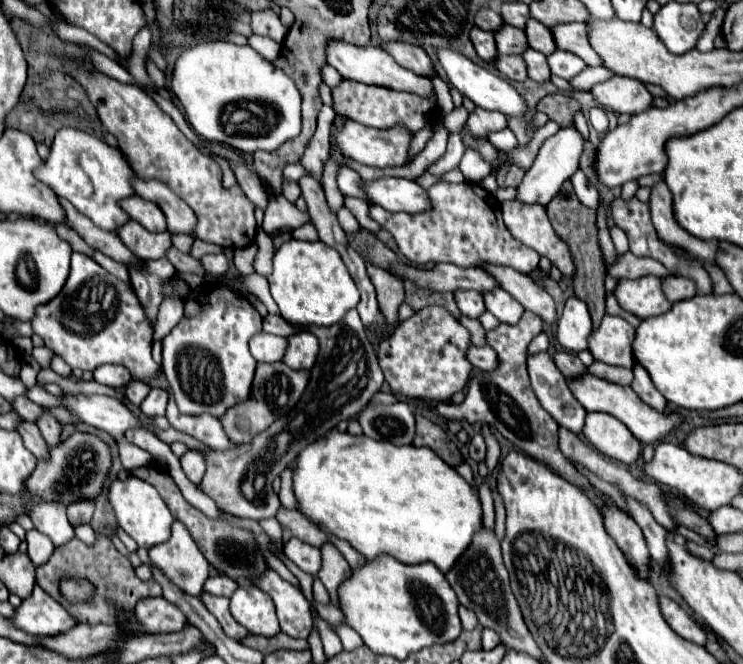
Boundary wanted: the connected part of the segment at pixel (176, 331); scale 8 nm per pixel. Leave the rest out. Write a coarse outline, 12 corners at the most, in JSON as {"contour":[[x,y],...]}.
{"contour":[[223,286],[163,338],[183,414],[251,394],[263,318]]}

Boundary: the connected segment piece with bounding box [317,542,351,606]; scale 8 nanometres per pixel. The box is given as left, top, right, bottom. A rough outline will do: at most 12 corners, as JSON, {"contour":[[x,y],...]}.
{"contour":[[331,542],[321,546],[323,566],[317,576],[331,602],[337,590],[351,576],[351,566]]}

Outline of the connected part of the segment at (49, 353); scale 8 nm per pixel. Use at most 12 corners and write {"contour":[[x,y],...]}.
{"contour":[[33,348],[35,358],[43,368],[49,368],[55,352],[43,348]]}

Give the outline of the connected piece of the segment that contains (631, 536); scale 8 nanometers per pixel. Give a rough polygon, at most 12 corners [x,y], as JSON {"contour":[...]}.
{"contour":[[613,504],[603,510],[607,534],[649,580],[651,556],[637,522]]}

